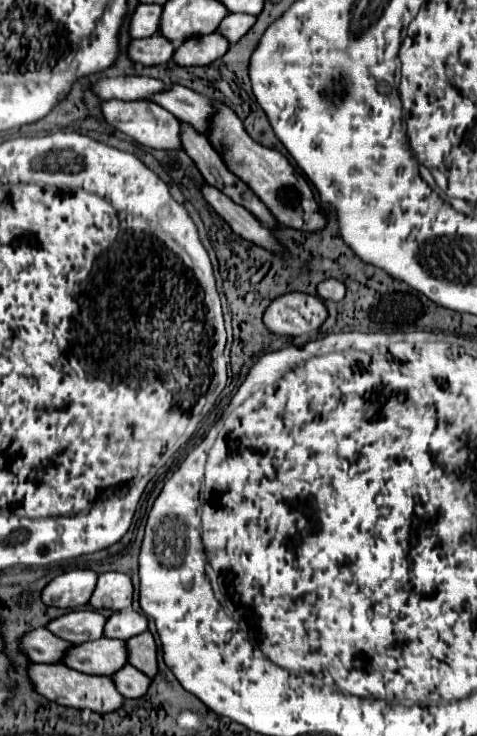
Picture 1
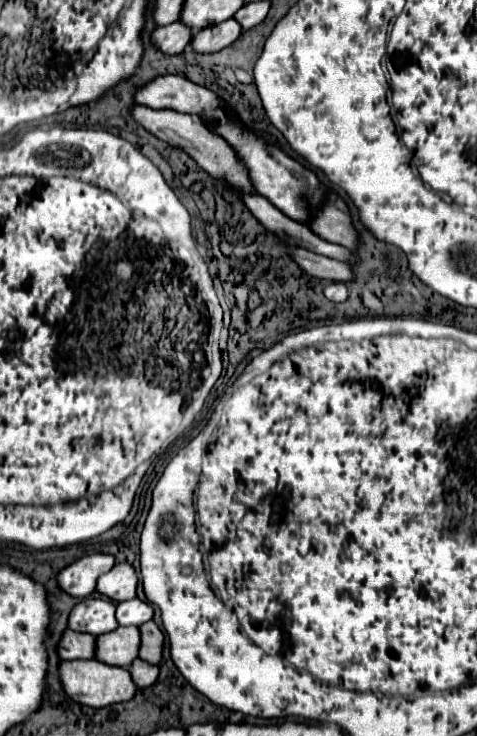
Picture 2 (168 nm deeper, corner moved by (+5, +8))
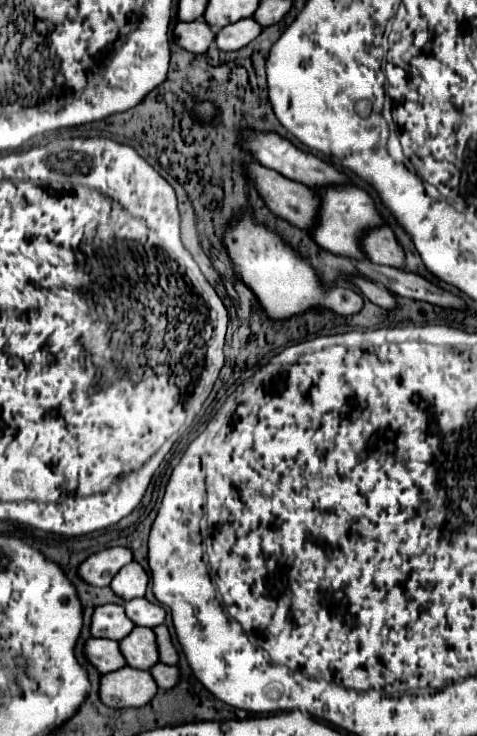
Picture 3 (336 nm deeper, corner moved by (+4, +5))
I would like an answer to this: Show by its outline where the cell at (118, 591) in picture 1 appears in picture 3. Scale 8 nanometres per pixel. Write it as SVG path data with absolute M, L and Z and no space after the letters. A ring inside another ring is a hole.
M134 560L130 564L126 564L112 580L112 590L124 598L124 600L130 600L130 598L140 598L144 596L146 592L146 586L148 586L148 574L146 570Z

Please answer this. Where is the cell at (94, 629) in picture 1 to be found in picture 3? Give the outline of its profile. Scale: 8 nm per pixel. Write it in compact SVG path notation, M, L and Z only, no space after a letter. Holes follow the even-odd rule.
M104 604L94 610L90 632L94 638L122 640L126 638L136 624L126 616L124 606L120 604Z

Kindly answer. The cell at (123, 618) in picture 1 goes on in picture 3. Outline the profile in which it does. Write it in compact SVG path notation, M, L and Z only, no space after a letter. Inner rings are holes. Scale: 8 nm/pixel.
M146 598L128 600L124 604L124 608L126 608L126 614L130 616L130 620L134 620L136 626L156 628L166 618L166 610L160 604L154 604L150 600L146 600Z

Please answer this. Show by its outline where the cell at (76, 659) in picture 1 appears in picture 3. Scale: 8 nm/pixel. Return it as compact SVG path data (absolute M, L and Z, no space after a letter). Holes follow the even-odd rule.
M134 628L134 632L130 632L130 636L120 642L120 648L128 666L132 668L150 670L158 662L156 634L150 628Z

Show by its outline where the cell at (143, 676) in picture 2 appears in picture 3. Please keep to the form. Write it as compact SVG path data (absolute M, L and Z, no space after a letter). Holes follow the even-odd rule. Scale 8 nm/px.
M158 662L150 674L154 676L156 684L162 688L162 690L168 690L168 688L174 688L180 680L180 668L178 666L168 666L168 664L162 664Z

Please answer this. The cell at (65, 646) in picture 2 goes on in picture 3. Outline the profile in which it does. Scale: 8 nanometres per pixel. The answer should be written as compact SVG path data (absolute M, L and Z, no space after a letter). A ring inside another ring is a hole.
M90 638L86 642L86 658L102 672L102 674L108 674L108 672L114 672L114 670L120 670L126 666L126 660L120 652L120 646L118 642L114 640L102 640L102 638Z

